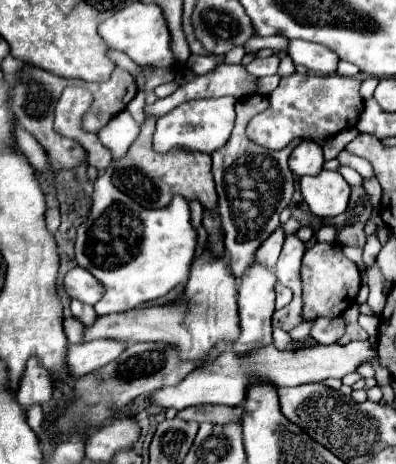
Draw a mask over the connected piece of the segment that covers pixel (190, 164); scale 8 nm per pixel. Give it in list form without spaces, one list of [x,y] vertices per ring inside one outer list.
[[[146,118],[140,126],[138,138],[132,142],[128,152],[112,162],[112,182],[128,194],[132,200],[136,200],[140,206],[160,208],[168,206],[174,194],[182,194],[188,200],[200,200],[204,208],[216,210],[216,190],[214,190],[214,178],[212,178],[212,158],[208,154],[198,154],[192,150],[174,148],[166,154],[158,154],[152,148],[152,136],[154,136],[156,118]]]

